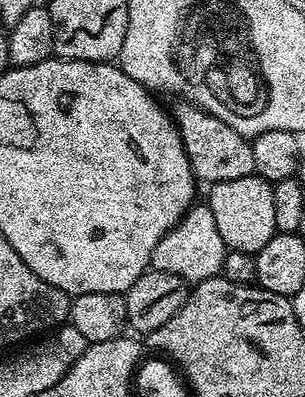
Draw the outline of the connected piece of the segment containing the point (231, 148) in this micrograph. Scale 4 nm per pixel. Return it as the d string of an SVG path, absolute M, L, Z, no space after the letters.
M185 100L177 103L179 106L172 110L172 117L182 134L182 143L194 170L195 179L199 183L213 184L224 180L240 180L240 176L255 173L251 139L244 137L236 128L228 128L224 120L216 120L206 110Z

